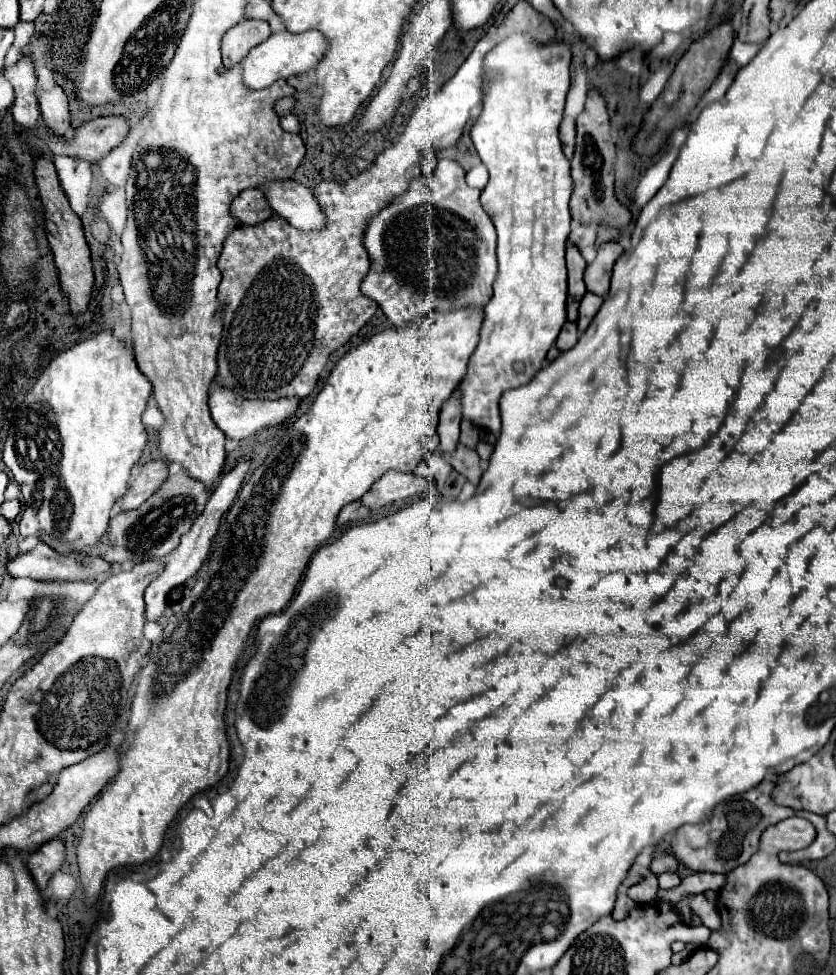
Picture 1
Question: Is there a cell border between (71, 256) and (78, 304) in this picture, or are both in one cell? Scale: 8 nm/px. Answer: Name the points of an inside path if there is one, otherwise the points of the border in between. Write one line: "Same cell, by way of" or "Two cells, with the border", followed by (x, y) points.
Same cell, by way of (67, 280)

